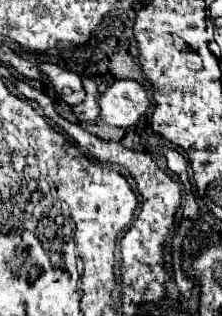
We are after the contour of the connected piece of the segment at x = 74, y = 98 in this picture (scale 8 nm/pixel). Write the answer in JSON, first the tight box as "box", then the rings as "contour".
{"box":[39,63,83,107],"contour":[[[41,63],[39,69],[51,81],[57,97],[63,99],[67,105],[73,107],[73,105],[79,105],[79,101],[83,101],[83,87],[77,73],[61,69],[59,65],[53,65],[53,63]]]}

